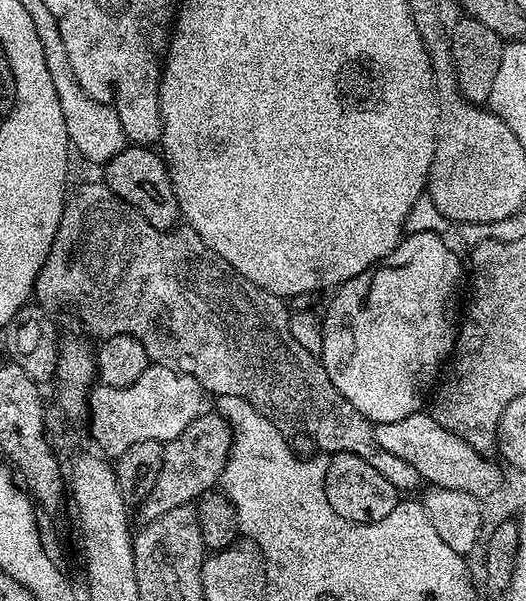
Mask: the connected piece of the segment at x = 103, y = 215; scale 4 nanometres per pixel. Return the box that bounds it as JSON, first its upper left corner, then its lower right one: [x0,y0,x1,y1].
[32,183,423,494]

